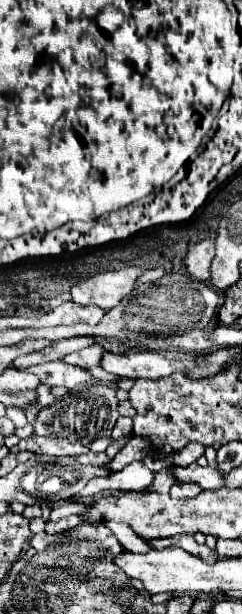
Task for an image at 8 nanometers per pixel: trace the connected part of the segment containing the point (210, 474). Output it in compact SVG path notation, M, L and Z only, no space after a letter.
M197 463L189 465L189 467L173 467L177 481L183 483L199 483L201 489L221 489L225 485L225 477L219 469L213 467L199 467Z

